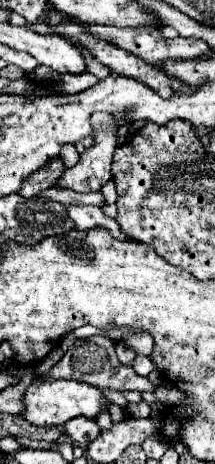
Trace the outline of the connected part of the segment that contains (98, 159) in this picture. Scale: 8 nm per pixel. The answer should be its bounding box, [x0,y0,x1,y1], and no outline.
[54,112,120,192]

